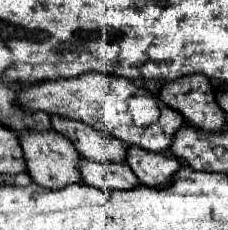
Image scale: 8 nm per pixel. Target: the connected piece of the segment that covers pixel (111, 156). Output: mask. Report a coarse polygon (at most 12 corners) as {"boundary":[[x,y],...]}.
{"boundary":[[52,117],[84,159],[124,163],[128,147],[80,121]]}

